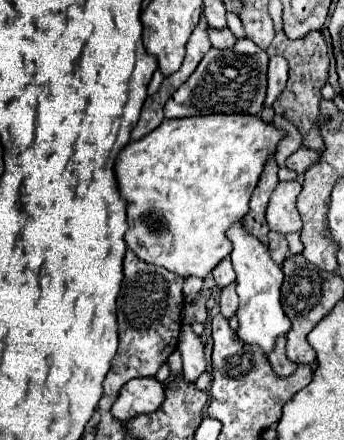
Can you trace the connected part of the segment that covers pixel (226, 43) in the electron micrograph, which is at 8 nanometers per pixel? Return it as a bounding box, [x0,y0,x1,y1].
[209,29,237,49]

